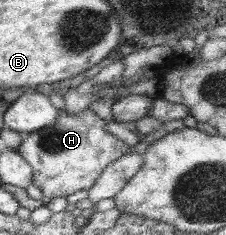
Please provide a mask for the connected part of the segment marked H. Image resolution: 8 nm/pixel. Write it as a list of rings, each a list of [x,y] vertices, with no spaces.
[[[65,109],[57,111],[56,122],[51,127],[23,136],[17,153],[32,169],[32,184],[43,197],[67,197],[81,189],[88,190],[109,163],[126,153],[125,145],[105,130],[105,121],[89,109],[70,116]]]

